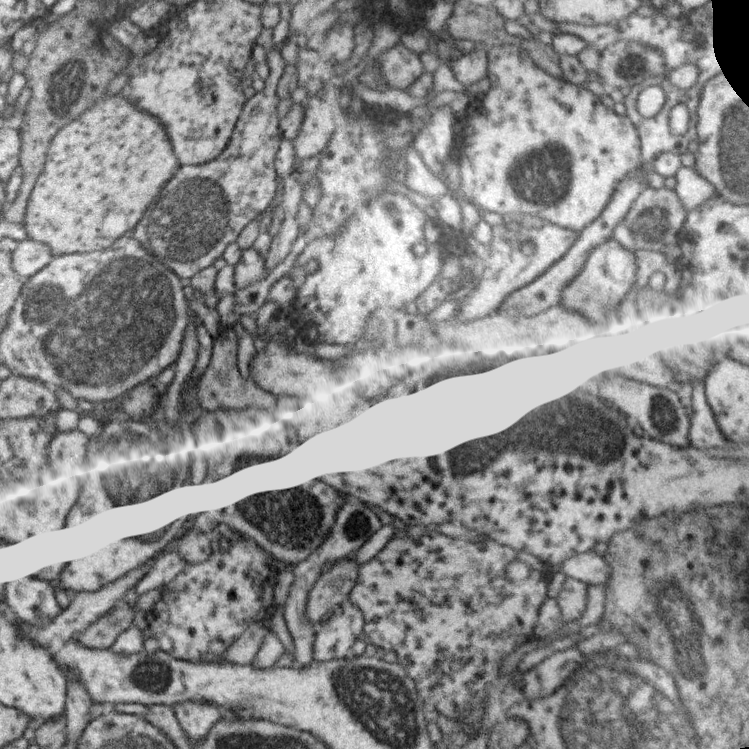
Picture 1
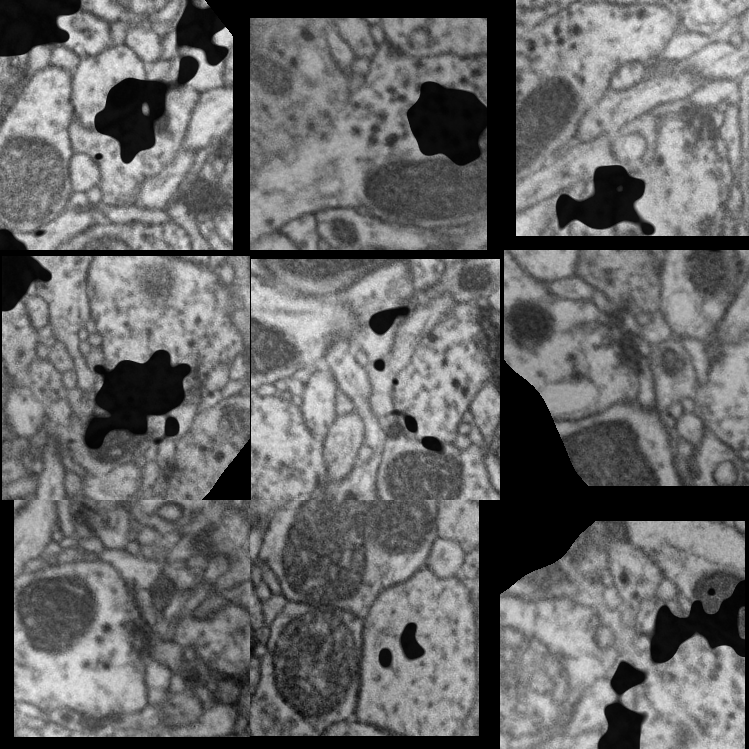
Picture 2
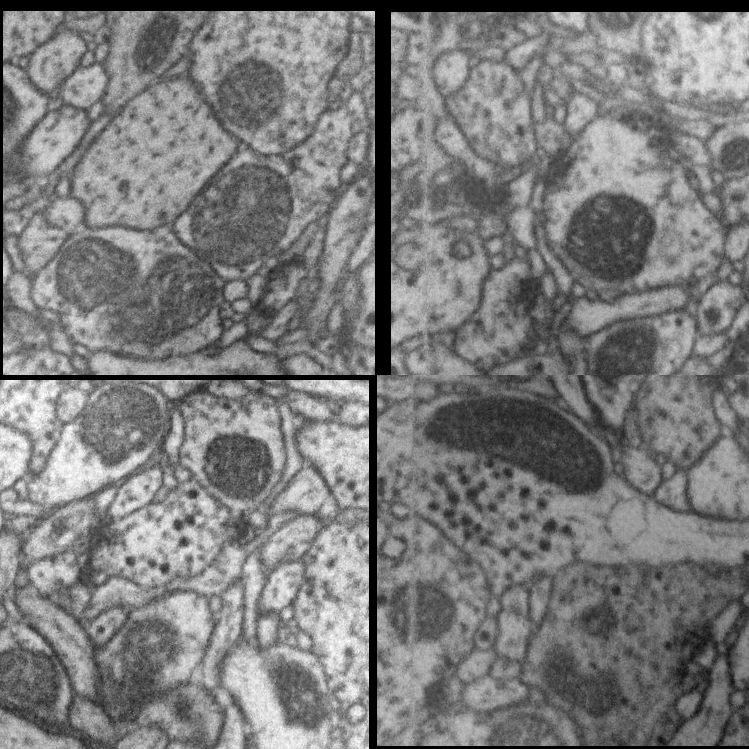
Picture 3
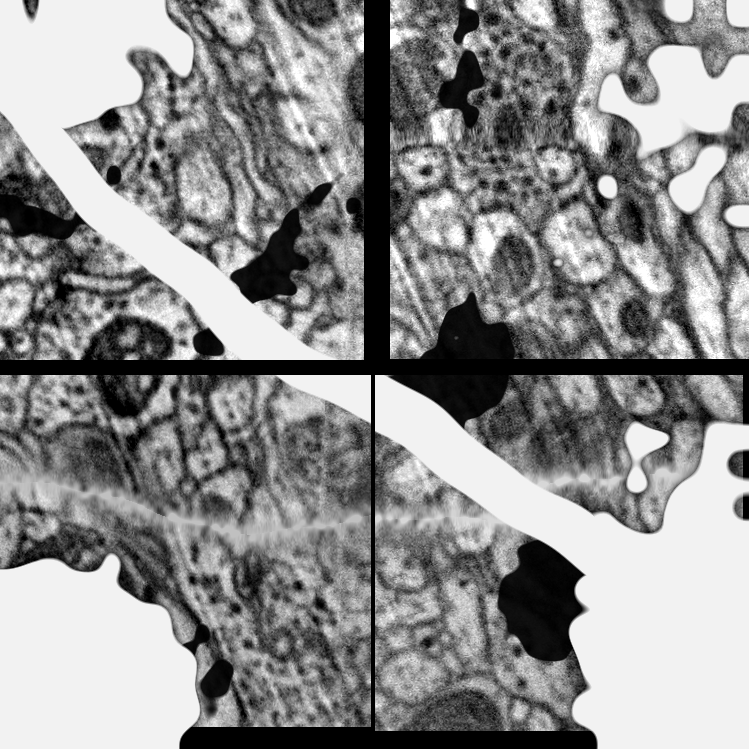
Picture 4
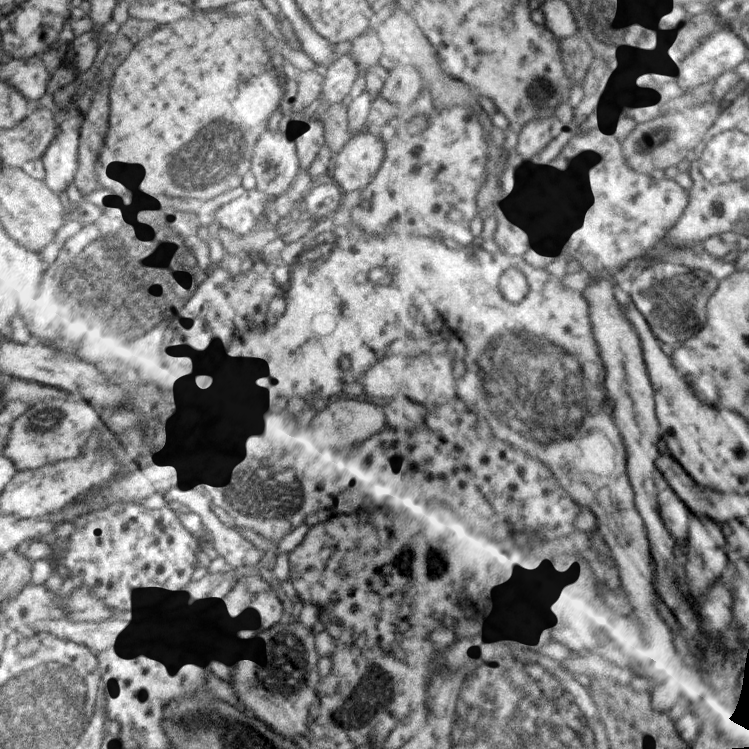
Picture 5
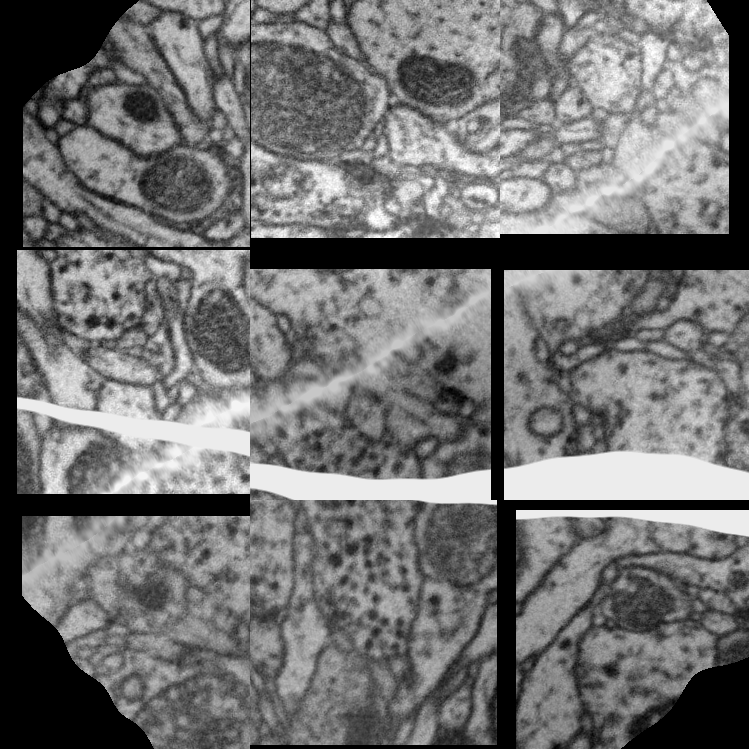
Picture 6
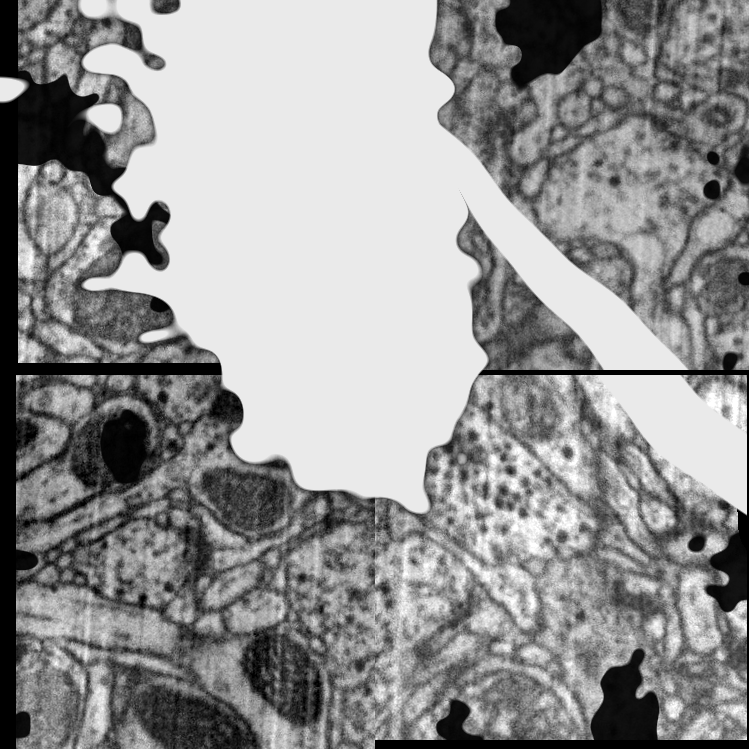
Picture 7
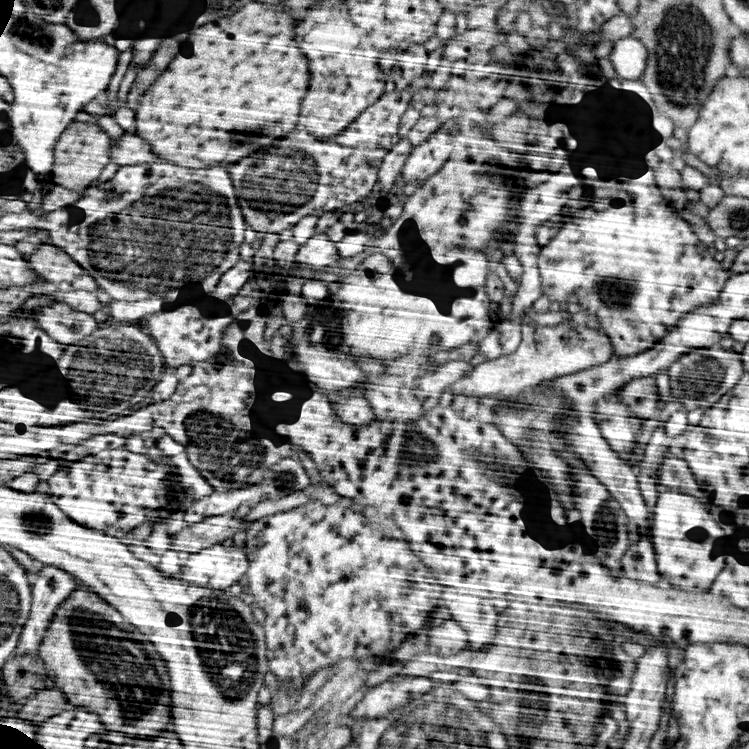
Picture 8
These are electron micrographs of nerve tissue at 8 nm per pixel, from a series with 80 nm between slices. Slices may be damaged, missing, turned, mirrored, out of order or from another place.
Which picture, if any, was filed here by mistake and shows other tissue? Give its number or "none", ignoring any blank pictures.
4

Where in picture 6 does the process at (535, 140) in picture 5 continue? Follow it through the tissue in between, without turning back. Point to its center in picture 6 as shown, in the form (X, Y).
(687, 337)

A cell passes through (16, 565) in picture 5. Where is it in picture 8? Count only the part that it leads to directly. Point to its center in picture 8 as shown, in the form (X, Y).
(4, 472)

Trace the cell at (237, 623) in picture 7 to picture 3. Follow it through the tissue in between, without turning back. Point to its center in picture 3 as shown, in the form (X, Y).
(282, 582)

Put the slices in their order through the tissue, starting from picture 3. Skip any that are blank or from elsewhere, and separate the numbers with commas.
3, 2, 1, 8, 7, 6, 5

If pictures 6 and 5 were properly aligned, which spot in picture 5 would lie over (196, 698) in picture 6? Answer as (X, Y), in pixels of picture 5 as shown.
(481, 718)

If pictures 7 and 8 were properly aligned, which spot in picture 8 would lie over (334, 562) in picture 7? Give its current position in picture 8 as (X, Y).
(295, 536)

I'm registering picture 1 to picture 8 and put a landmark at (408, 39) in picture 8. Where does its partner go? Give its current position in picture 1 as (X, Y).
(245, 45)

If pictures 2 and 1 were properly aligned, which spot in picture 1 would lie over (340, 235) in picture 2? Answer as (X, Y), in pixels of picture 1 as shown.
(672, 412)

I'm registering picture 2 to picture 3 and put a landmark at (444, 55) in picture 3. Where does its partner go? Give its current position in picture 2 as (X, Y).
(38, 424)

